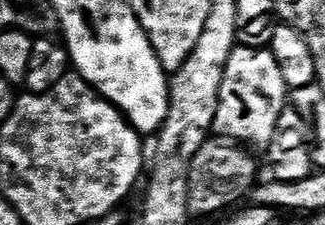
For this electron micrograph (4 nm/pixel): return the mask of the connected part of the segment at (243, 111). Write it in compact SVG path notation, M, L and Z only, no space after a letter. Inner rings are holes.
M235 46L224 69L213 134L239 145L255 143L261 149L269 148L276 121L280 121L280 113L287 105L288 88L284 77L280 77L280 65L276 65L276 57L270 50Z

